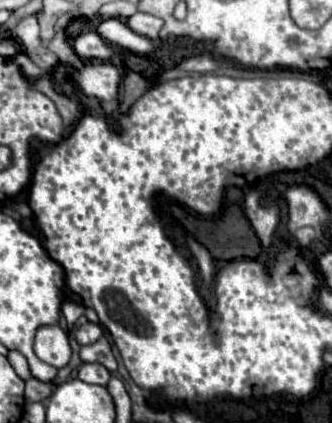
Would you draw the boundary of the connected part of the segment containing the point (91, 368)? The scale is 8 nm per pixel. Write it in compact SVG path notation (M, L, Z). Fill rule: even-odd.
M83 363L81 369L79 369L79 373L77 373L77 377L79 377L81 381L85 381L85 383L107 385L111 373L105 371L105 367L99 365L99 363Z

